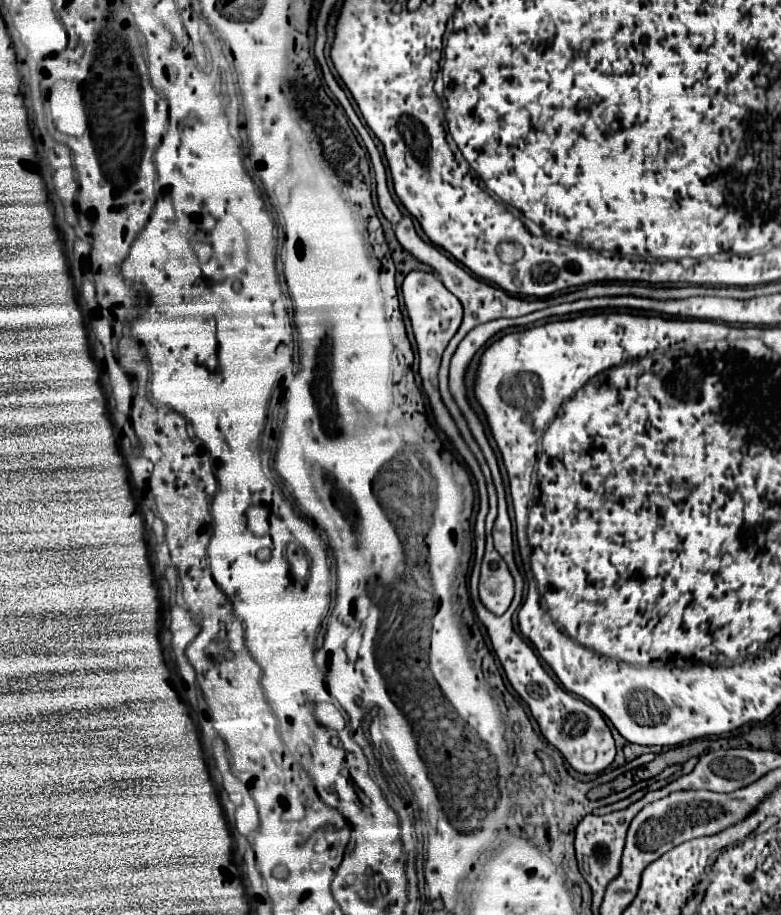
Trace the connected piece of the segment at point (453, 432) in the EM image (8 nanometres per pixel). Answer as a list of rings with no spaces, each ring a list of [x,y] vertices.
[[[410,271],[402,283],[402,295],[404,295],[404,305],[408,311],[408,317],[412,321],[412,331],[418,343],[418,355],[420,355],[420,377],[422,377],[422,389],[428,397],[430,409],[432,409],[432,417],[436,421],[436,425],[444,431],[444,435],[450,439],[450,443],[454,445],[454,449],[462,455],[462,459],[466,461],[466,445],[460,439],[460,433],[454,425],[454,421],[450,419],[440,393],[438,393],[438,365],[442,359],[442,353],[448,345],[448,341],[454,337],[454,333],[458,331],[460,323],[462,323],[462,305],[458,301],[456,295],[452,295],[444,283],[434,275],[434,273],[426,273],[426,271]]]

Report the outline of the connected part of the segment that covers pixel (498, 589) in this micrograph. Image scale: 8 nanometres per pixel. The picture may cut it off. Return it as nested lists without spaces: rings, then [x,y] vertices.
[[[486,547],[480,573],[480,601],[494,613],[502,615],[514,597],[514,579],[494,547]]]

